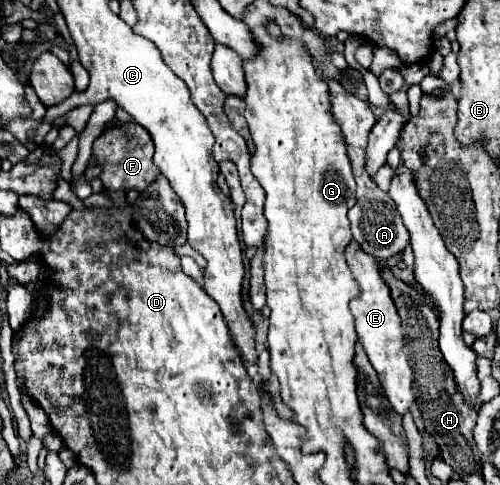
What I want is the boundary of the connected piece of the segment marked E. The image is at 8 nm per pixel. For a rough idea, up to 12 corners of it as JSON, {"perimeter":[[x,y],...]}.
{"perimeter":[[373,256],[345,258],[357,336],[393,410],[415,402],[397,308]]}

